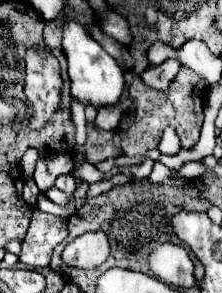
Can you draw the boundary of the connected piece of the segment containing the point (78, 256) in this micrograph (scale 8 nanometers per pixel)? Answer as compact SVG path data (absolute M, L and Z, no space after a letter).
M90 232L66 244L62 260L66 266L96 268L108 258L108 252L110 252L108 236L104 232Z

